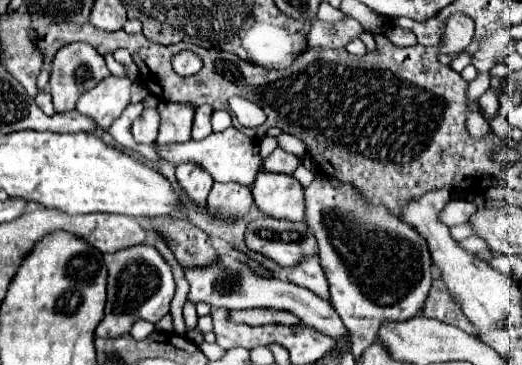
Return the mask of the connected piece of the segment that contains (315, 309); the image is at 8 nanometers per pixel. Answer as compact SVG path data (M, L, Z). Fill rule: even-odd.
M219 254L217 262L209 266L195 266L185 268L185 278L191 284L189 300L191 302L207 302L211 306L227 308L227 310L243 310L243 308L275 308L275 310L289 310L293 312L303 324L327 332L333 340L347 336L347 328L339 320L339 314L331 308L331 304L319 298L315 292L301 288L289 280L279 280L275 276L261 276L257 274L247 262L243 262L235 254Z

